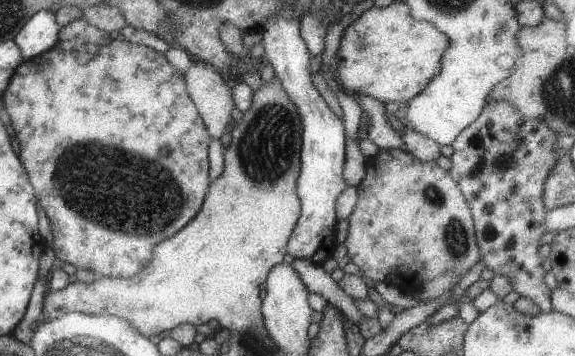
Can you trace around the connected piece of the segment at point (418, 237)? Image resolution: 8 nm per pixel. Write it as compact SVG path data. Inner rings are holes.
M380 149L378 155L367 160L366 175L356 191L358 201L348 217L345 246L350 259L370 283L384 282L415 298L414 293L422 291L422 287L438 275L456 271L464 277L481 259L472 208L457 180L436 162L424 162L402 149Z

